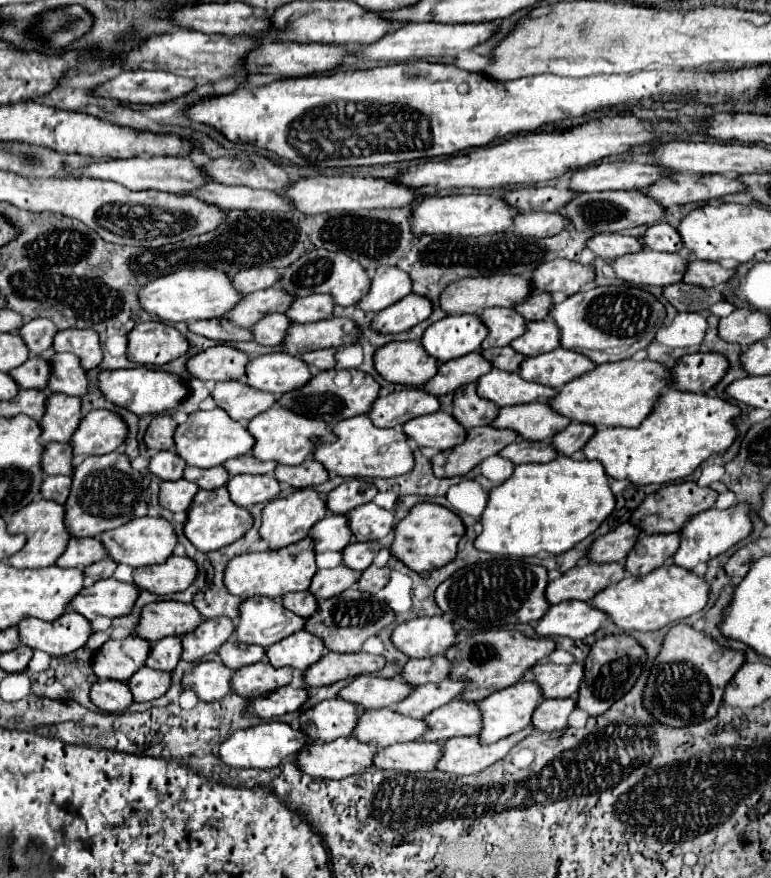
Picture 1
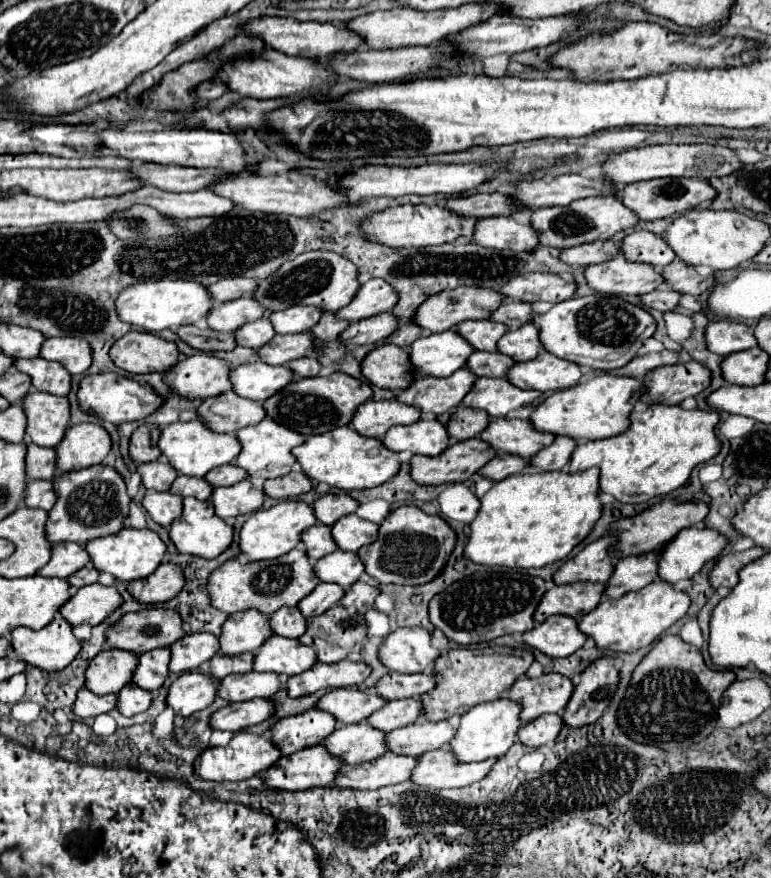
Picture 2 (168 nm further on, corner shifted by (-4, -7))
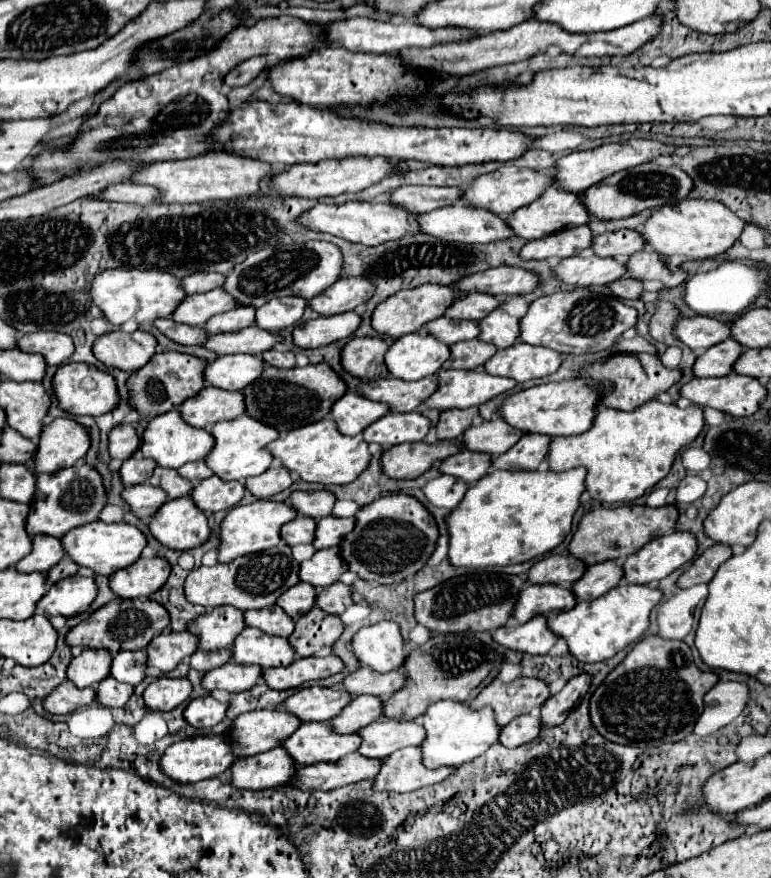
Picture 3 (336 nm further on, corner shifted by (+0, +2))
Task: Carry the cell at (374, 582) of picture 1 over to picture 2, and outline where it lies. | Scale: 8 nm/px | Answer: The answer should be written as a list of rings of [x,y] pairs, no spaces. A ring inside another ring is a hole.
[[[356,582],[356,584],[352,584],[350,590],[344,592],[340,604],[342,604],[344,608],[356,610],[358,614],[364,614],[368,608],[372,608],[374,598],[376,598],[378,594],[380,594],[380,592],[378,592],[376,586],[370,586],[370,584],[366,584],[366,582]]]

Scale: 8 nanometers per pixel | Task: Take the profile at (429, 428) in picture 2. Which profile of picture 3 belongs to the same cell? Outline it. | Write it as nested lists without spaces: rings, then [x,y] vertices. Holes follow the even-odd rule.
[[[396,413],[380,417],[370,427],[364,429],[364,439],[368,443],[380,445],[400,445],[400,443],[416,443],[424,441],[432,427],[432,421],[422,413]]]

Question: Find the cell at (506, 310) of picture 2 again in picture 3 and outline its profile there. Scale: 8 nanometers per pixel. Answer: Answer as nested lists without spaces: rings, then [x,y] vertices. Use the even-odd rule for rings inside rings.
[[[468,293],[460,301],[456,301],[448,311],[446,317],[450,319],[484,319],[490,311],[498,309],[502,303],[492,295],[484,293]]]

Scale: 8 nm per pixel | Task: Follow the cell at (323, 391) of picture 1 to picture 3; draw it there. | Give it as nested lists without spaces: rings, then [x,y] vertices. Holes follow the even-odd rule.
[[[328,363],[294,367],[294,369],[266,367],[264,373],[254,383],[250,383],[250,387],[242,389],[246,399],[246,413],[278,429],[280,433],[324,419],[330,413],[330,407],[346,391],[348,391],[348,385],[338,377],[338,373]]]

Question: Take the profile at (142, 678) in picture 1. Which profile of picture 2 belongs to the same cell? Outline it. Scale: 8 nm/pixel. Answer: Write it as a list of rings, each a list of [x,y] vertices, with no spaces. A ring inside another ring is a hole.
[[[128,684],[118,692],[116,708],[122,716],[134,716],[134,714],[140,714],[140,712],[148,710],[150,704],[152,704],[150,692],[142,692],[142,688],[136,688],[134,684]]]

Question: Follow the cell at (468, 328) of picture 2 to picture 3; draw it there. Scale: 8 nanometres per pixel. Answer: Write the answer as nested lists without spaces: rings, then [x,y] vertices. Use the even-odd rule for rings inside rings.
[[[438,317],[426,325],[426,333],[436,335],[442,343],[454,345],[458,343],[458,337],[478,337],[478,321]]]

